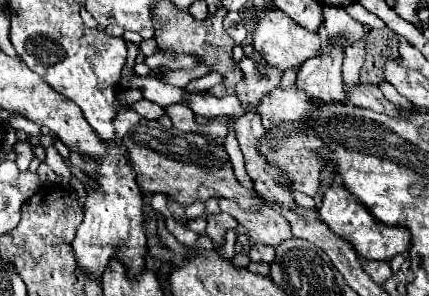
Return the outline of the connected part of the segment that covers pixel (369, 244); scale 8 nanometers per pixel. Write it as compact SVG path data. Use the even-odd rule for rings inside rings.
M331 186L323 194L323 202L319 208L321 220L329 226L333 234L349 242L359 258L365 260L393 260L397 254L403 254L409 248L411 236L409 230L401 230L401 226L385 226L379 220L373 218L373 214L353 196L349 194L343 186Z

